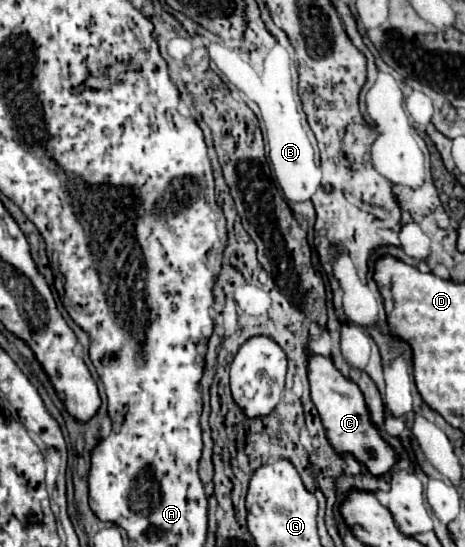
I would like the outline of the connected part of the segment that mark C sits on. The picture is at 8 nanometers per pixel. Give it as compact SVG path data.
M310 354L308 358L308 378L310 378L310 390L312 390L312 402L318 408L320 420L326 430L326 438L330 446L336 450L336 454L344 460L354 458L360 462L372 476L384 476L390 472L390 468L400 460L396 450L380 436L380 430L370 420L370 410L364 400L362 390L348 378L344 378L330 358Z

